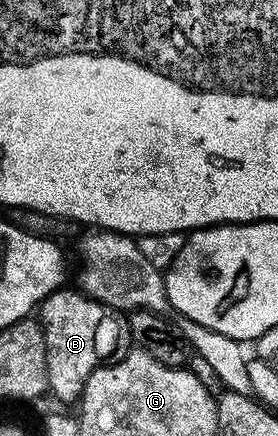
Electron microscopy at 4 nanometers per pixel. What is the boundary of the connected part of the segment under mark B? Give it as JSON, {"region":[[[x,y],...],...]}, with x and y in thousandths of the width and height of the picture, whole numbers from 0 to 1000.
{"region":[[[209,663],[144,695],[137,736],[165,780],[173,894],[216,922],[270,924],[345,842],[421,810],[414,803],[432,794],[432,773],[450,773],[453,748],[421,713],[313,683],[284,663],[245,663]]]}

